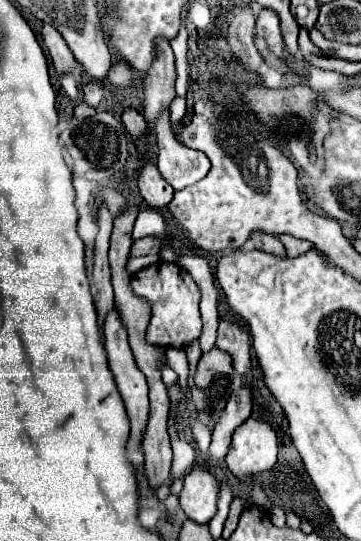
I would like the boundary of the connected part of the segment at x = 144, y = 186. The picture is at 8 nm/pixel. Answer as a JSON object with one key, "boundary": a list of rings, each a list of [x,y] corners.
{"boundary":[[[147,155],[141,157],[141,167],[137,173],[137,189],[139,189],[139,195],[143,197],[143,201],[153,209],[167,207],[175,193],[173,187],[161,177],[157,165],[151,163],[151,159]]]}

